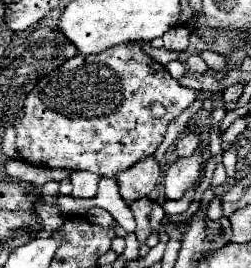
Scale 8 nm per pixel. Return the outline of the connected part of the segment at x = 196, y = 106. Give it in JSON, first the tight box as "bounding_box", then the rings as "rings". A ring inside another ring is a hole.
{"bounding_box":[153,99,203,162],"rings":[[[197,99],[189,106],[189,108],[181,113],[179,117],[169,123],[165,134],[165,139],[162,141],[162,143],[153,154],[158,162],[163,159],[164,154],[166,153],[167,149],[172,145],[172,143],[174,143],[177,138],[182,133],[184,133],[187,128],[187,124],[185,123],[187,123],[192,118],[192,116],[198,112],[198,110],[202,109],[203,103],[203,100]]]}

